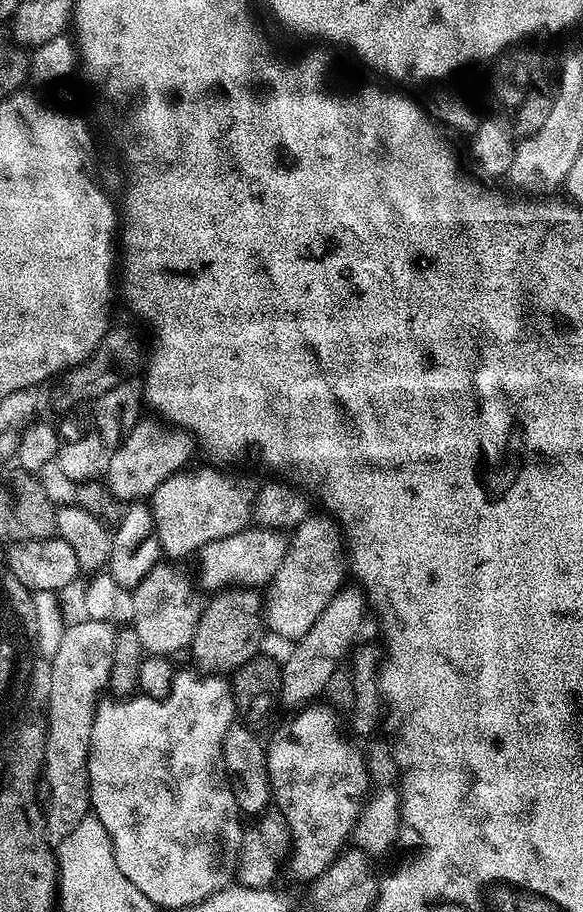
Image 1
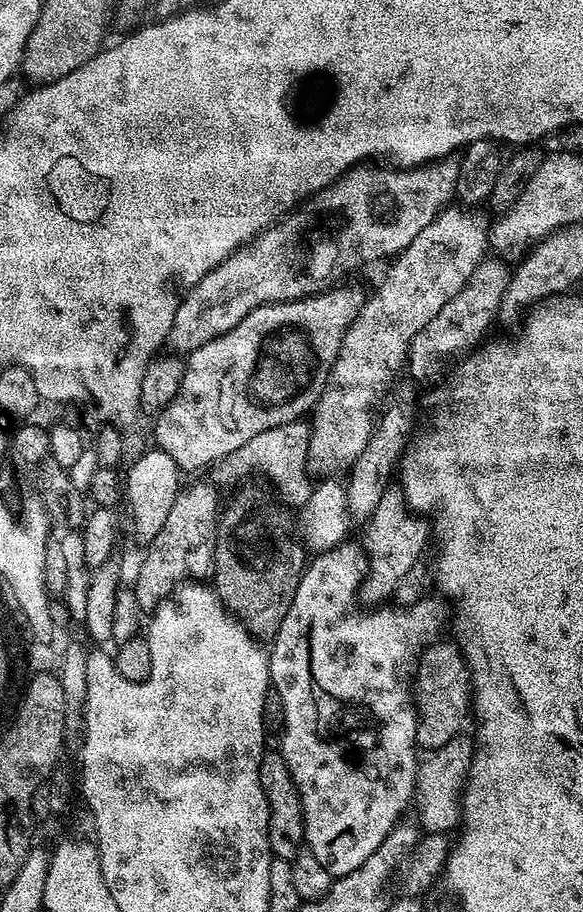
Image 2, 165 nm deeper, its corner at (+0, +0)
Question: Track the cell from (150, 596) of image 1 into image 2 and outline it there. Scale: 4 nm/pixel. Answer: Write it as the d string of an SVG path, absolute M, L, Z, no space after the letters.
M208 484L181 487L180 493L174 498L174 506L170 506L170 514L162 525L162 530L158 530L150 542L149 548L152 549L145 554L144 561L136 572L134 591L141 609L155 609L157 604L169 599L170 593L187 577L184 575L191 568L207 569L211 565L216 549L219 504L215 490Z

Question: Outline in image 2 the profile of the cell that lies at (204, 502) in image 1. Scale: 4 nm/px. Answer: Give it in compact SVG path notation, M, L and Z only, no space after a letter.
M303 419L296 420L293 424L262 430L262 434L254 434L254 438L246 442L246 446L238 446L238 450L219 461L218 468L224 471L224 476L228 480L236 480L248 471L260 471L276 483L277 490L284 495L285 505L303 506L308 503L314 487L313 477L305 467L308 434L309 425Z

